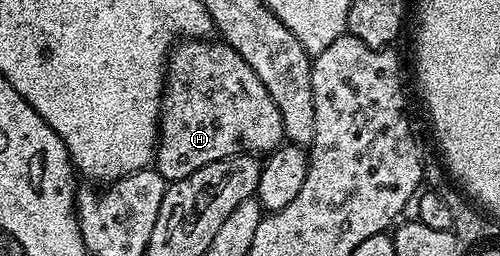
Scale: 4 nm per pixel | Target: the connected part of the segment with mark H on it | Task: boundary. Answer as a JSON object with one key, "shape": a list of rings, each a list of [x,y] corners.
{"shape":[[[208,38],[185,39],[183,42],[177,43],[175,47],[173,47],[168,57],[164,94],[160,102],[160,135],[156,142],[156,155],[154,157],[156,173],[166,182],[186,178],[190,174],[194,174],[194,170],[202,170],[202,166],[210,166],[210,162],[218,162],[222,158],[273,152],[274,149],[280,147],[284,140],[282,114],[278,114],[278,106],[274,106],[274,98],[270,98],[270,94],[266,90],[266,86],[262,86],[258,74],[254,74],[254,70],[250,70],[250,66],[247,62],[244,61],[244,59],[241,58],[239,54],[229,46],[229,44],[223,42],[215,42],[216,44],[211,44],[210,41],[211,39]]]}

